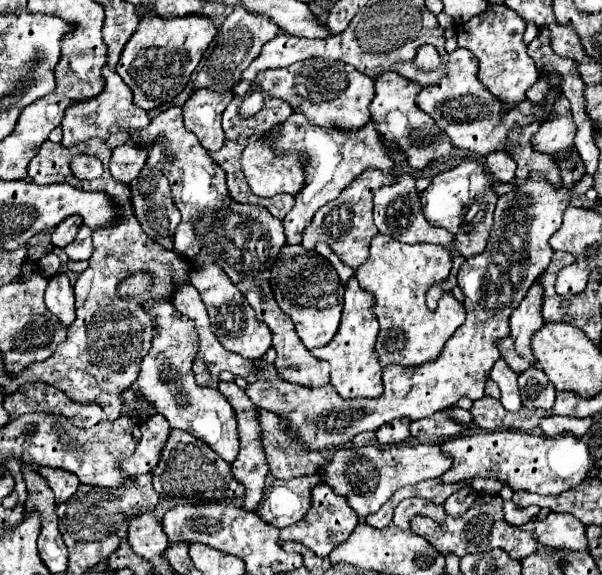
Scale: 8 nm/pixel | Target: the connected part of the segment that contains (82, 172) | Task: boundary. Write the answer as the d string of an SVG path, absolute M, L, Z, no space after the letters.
M78 155L70 163L72 173L78 179L98 179L102 175L102 163L94 155Z

